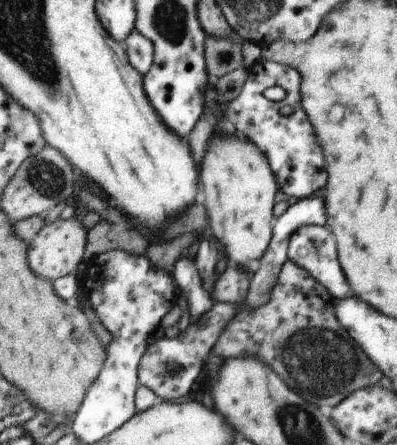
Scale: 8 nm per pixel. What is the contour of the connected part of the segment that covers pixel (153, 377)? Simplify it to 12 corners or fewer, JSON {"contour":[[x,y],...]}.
{"contour":[[239,303],[147,344],[138,384],[179,401]]}

